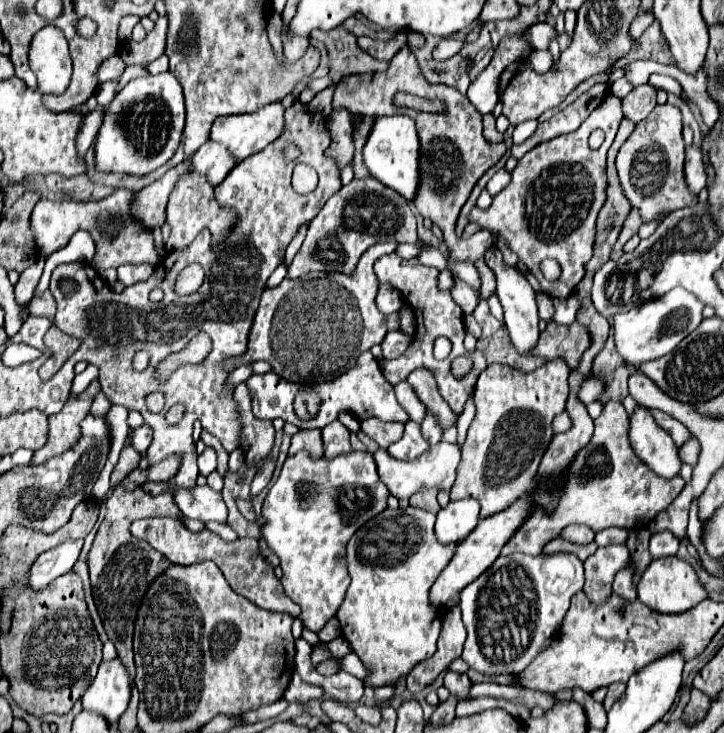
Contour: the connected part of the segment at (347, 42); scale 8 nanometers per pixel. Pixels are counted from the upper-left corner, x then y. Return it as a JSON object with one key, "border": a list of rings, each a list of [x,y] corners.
{"border":[[[343,27],[331,31],[313,31],[311,37],[325,43],[329,51],[329,67],[331,67],[329,77],[335,81],[335,85],[345,75],[379,73],[379,71],[387,71],[389,67],[389,63],[377,61],[369,57],[365,51],[361,51],[357,47],[357,37]]]}

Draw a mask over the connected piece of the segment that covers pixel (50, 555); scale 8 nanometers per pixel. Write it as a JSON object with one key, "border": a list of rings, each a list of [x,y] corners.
{"border":[[[69,539],[59,543],[57,547],[45,551],[31,567],[29,579],[31,587],[37,591],[43,589],[47,583],[57,579],[59,575],[65,575],[67,571],[73,569],[75,561],[79,559],[79,553],[83,549],[83,539]]]}

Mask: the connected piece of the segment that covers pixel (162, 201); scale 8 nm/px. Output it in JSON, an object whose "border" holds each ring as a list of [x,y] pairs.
{"border":[[[185,163],[177,165],[165,177],[161,177],[159,181],[147,185],[145,189],[141,189],[137,193],[133,215],[147,229],[153,229],[153,227],[165,223],[167,199],[169,199],[169,195],[171,195],[171,191],[173,191],[173,187],[175,187],[175,183],[177,183],[177,179],[179,179],[181,173],[185,173]]]}

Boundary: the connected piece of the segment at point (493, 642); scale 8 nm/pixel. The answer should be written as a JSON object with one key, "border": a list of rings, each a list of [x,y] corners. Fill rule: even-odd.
{"border":[[[513,553],[497,557],[495,563],[459,595],[467,629],[461,657],[481,673],[515,675],[523,671],[557,635],[571,597],[583,589],[583,583],[583,563],[573,553],[541,553],[537,557]]]}

